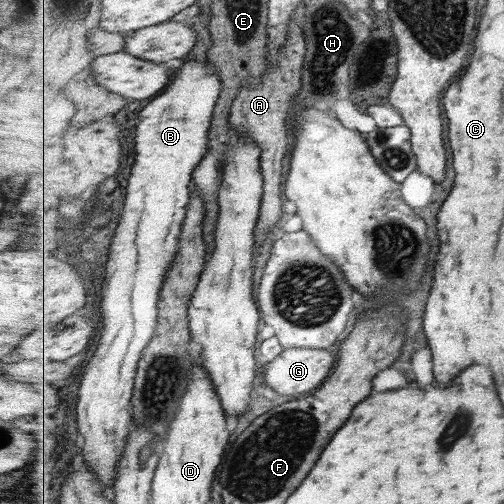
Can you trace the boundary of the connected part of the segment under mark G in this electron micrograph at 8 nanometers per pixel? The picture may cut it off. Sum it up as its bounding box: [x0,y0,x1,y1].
[265,348,337,396]

